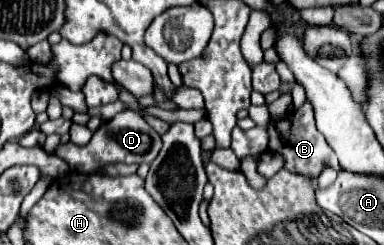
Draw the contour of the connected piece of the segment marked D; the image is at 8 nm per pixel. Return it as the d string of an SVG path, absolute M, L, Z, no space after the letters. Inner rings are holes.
M124 111L124 113L118 113L116 117L112 117L110 121L102 123L88 145L60 143L54 149L54 155L64 159L68 163L68 167L76 173L96 173L100 167L104 167L108 163L136 163L136 165L150 163L156 159L160 149L162 149L160 135L142 119L142 115L138 115L134 111Z

